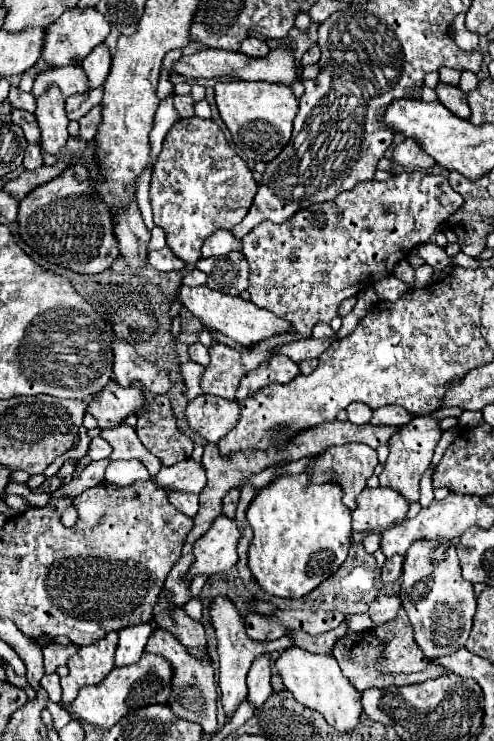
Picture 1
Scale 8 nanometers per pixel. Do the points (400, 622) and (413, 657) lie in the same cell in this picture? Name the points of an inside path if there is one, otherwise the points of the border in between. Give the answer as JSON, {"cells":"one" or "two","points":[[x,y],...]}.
{"cells":"one","points":[[401,650]]}

